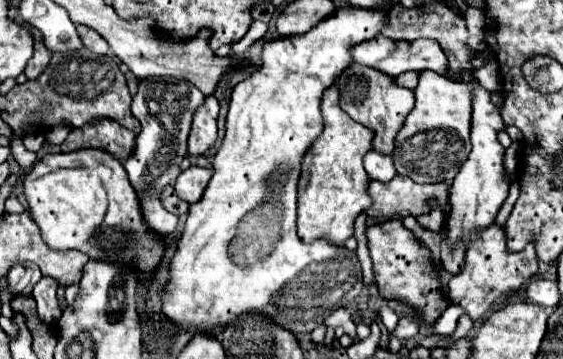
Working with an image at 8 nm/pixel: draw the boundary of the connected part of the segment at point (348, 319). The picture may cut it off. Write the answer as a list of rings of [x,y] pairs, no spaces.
[[[336,309],[336,313],[332,313],[326,321],[326,325],[330,327],[342,327],[344,333],[352,339],[356,339],[356,325],[354,325],[354,315],[348,309]]]

